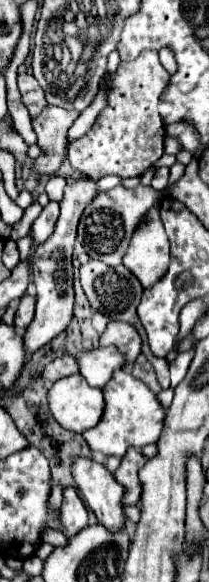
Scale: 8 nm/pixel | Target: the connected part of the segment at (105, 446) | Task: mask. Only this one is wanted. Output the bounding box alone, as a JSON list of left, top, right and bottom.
[82,369,166,457]

